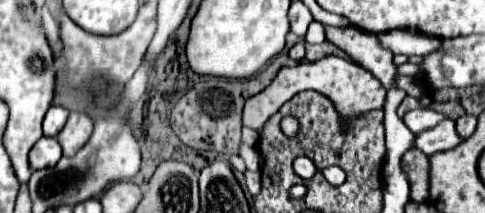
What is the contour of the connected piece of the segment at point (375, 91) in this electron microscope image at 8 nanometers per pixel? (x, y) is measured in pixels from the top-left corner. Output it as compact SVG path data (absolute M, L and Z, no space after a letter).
M325 56L317 62L299 62L293 68L283 68L277 78L259 94L255 94L253 98L249 98L245 102L245 110L243 110L243 126L253 128L255 132L259 132L265 122L277 114L277 110L281 110L281 106L295 96L297 92L303 90L315 90L327 98L331 98L337 106L337 112L343 116L353 116L353 114L361 114L367 110L375 110L375 108L383 108L385 102L385 94L383 94L383 86L381 82L365 68L361 68L359 64L355 64L349 58L341 58L341 56Z

